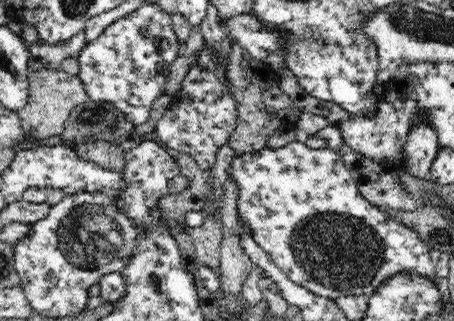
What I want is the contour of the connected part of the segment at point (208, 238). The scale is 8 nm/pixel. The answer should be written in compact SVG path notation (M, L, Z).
M217 217L217 225L211 219L211 223L207 221L199 227L184 227L195 245L196 259L200 264L209 268L213 268L218 273L220 264L220 249L223 241L222 225L219 225L219 217Z

